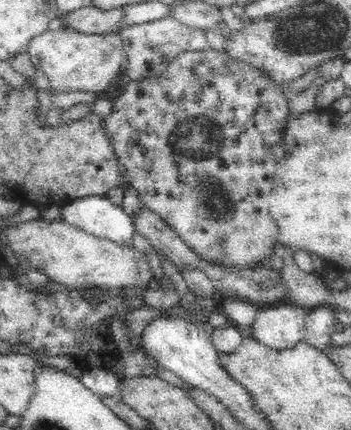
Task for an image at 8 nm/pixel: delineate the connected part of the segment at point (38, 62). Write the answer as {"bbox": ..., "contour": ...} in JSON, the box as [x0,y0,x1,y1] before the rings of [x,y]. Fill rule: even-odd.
{"bbox":[26,26,126,95],"contour":[[[53,26],[35,37],[26,49],[35,70],[42,71],[49,80],[49,91],[57,93],[89,92],[96,95],[109,89],[111,83],[117,79],[126,66],[126,56],[123,49],[123,41],[116,33],[87,34],[83,30],[75,30],[74,27],[58,28]]]}

